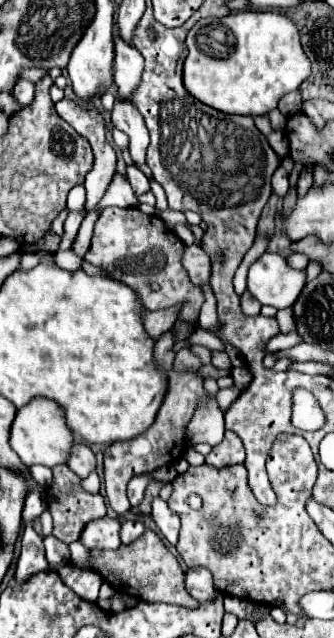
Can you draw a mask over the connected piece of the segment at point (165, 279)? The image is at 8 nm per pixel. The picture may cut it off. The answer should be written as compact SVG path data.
M107 207L101 211L95 223L91 247L85 253L85 259L97 267L103 267L113 279L137 291L147 309L155 311L177 307L177 319L193 325L197 323L205 297L203 289L189 281L189 275L181 265L183 249L183 241L179 237L175 239L175 235L157 215L145 215L137 207Z

